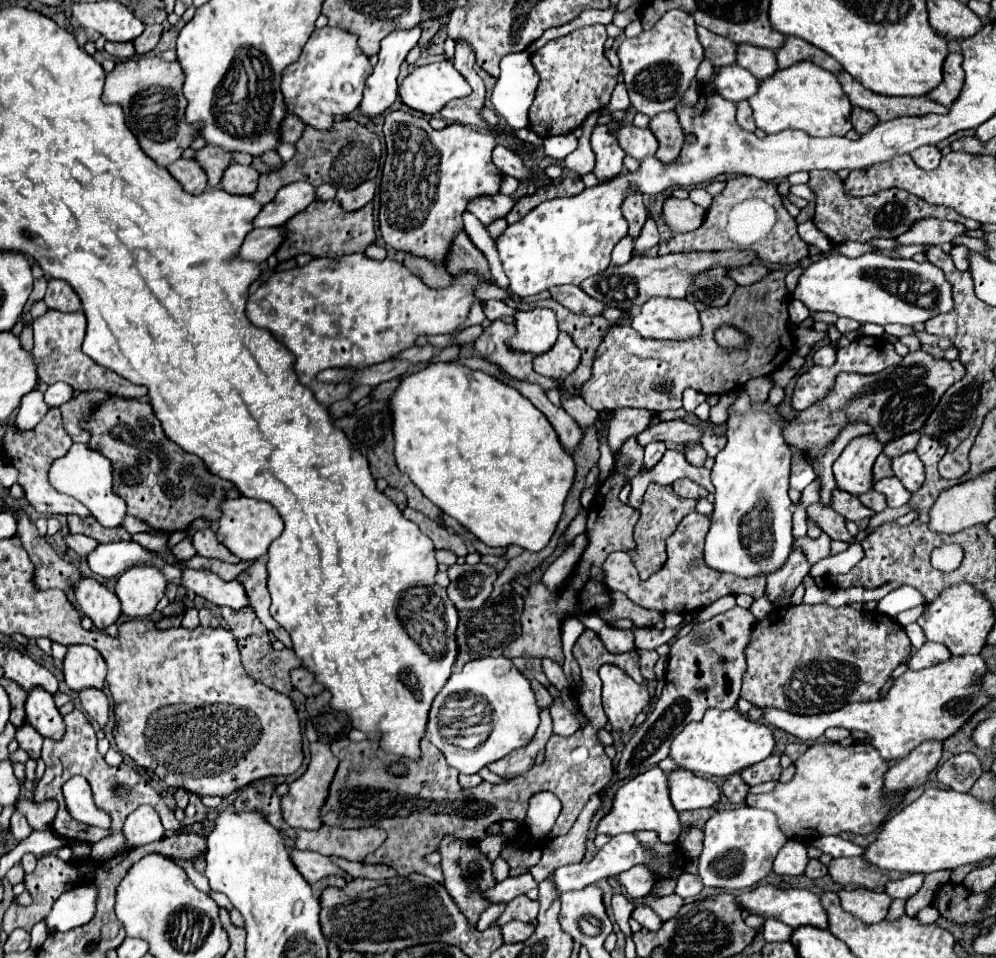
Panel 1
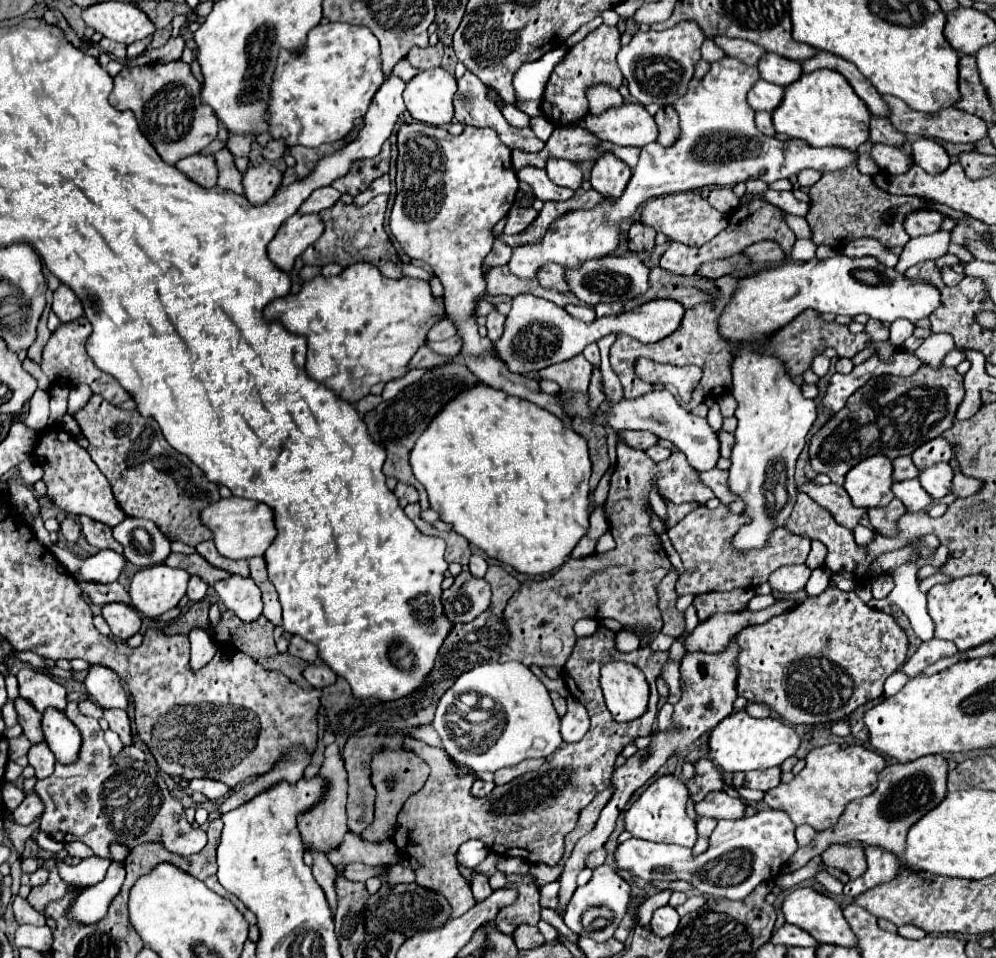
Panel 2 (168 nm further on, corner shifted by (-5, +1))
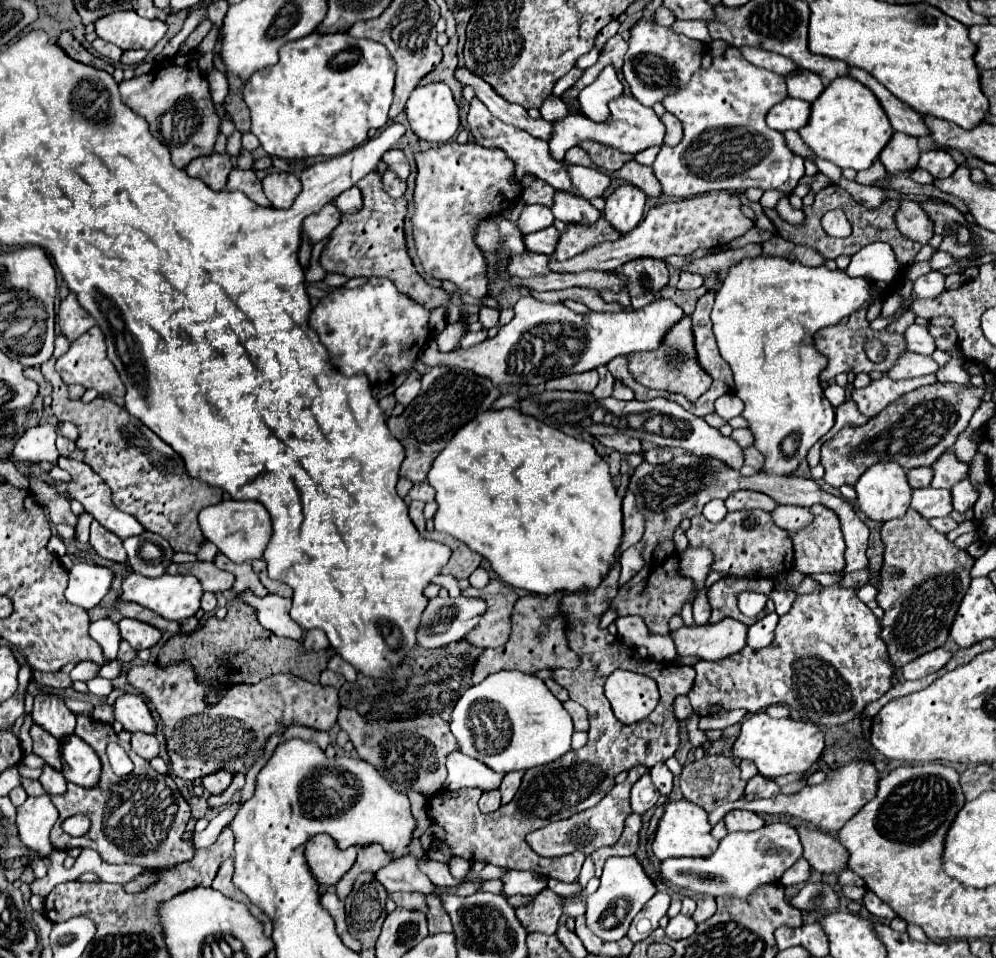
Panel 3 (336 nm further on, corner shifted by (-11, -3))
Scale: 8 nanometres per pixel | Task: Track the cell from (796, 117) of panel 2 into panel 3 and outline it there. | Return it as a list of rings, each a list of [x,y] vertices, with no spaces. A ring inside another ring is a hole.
[[[845,76],[833,80],[821,98],[813,102],[809,124],[801,128],[799,134],[817,156],[837,164],[839,168],[853,168],[859,172],[873,166],[881,150],[891,140],[893,128],[873,92],[855,78]]]

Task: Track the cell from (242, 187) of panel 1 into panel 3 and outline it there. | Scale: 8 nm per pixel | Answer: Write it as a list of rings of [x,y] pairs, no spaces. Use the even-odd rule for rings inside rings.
[[[275,172],[265,176],[263,190],[271,200],[273,208],[291,208],[297,194],[301,192],[301,180],[287,172],[281,172],[281,174]]]

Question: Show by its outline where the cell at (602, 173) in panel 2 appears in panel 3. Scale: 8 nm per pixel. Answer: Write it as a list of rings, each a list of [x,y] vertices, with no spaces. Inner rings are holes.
[[[619,186],[609,198],[605,206],[605,220],[619,232],[627,234],[639,226],[643,220],[643,206],[645,206],[645,192],[635,186]]]

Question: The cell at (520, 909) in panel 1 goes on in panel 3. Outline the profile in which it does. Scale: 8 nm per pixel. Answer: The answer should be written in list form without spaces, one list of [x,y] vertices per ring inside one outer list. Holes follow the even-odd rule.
[[[545,888],[535,896],[533,904],[517,908],[517,918],[527,932],[555,934],[561,912],[563,912],[561,898],[549,888]]]

